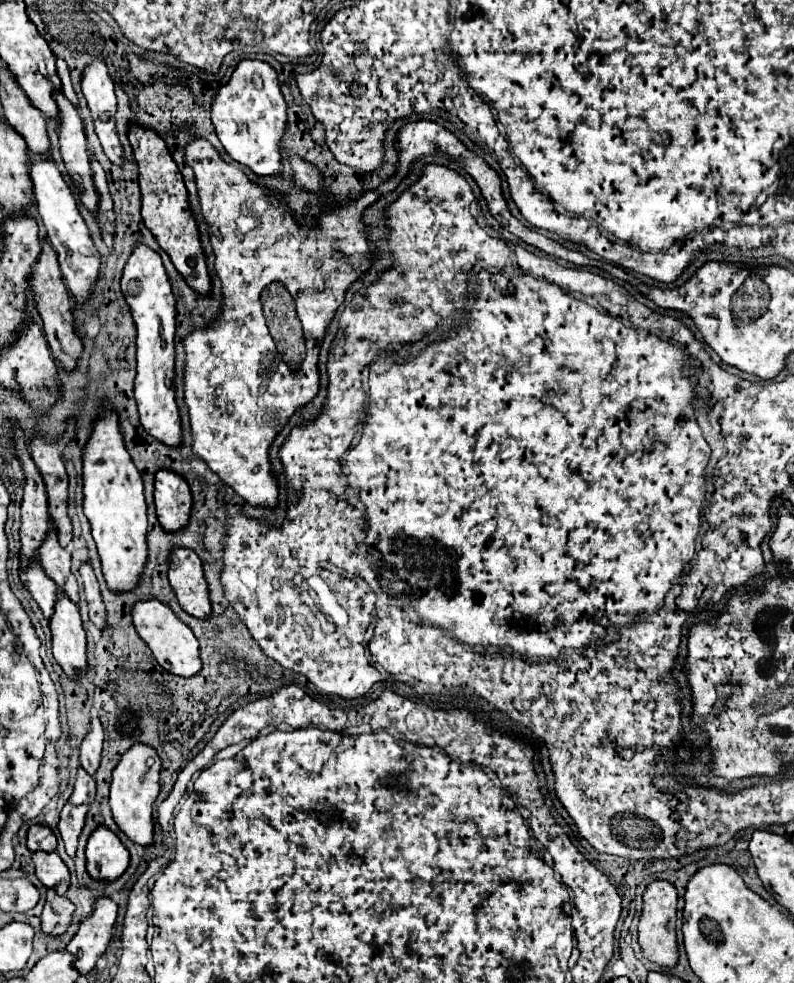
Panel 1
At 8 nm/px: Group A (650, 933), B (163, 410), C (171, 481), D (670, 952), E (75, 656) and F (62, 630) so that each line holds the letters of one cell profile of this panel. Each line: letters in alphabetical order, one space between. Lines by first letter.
A D
B
C
E F

